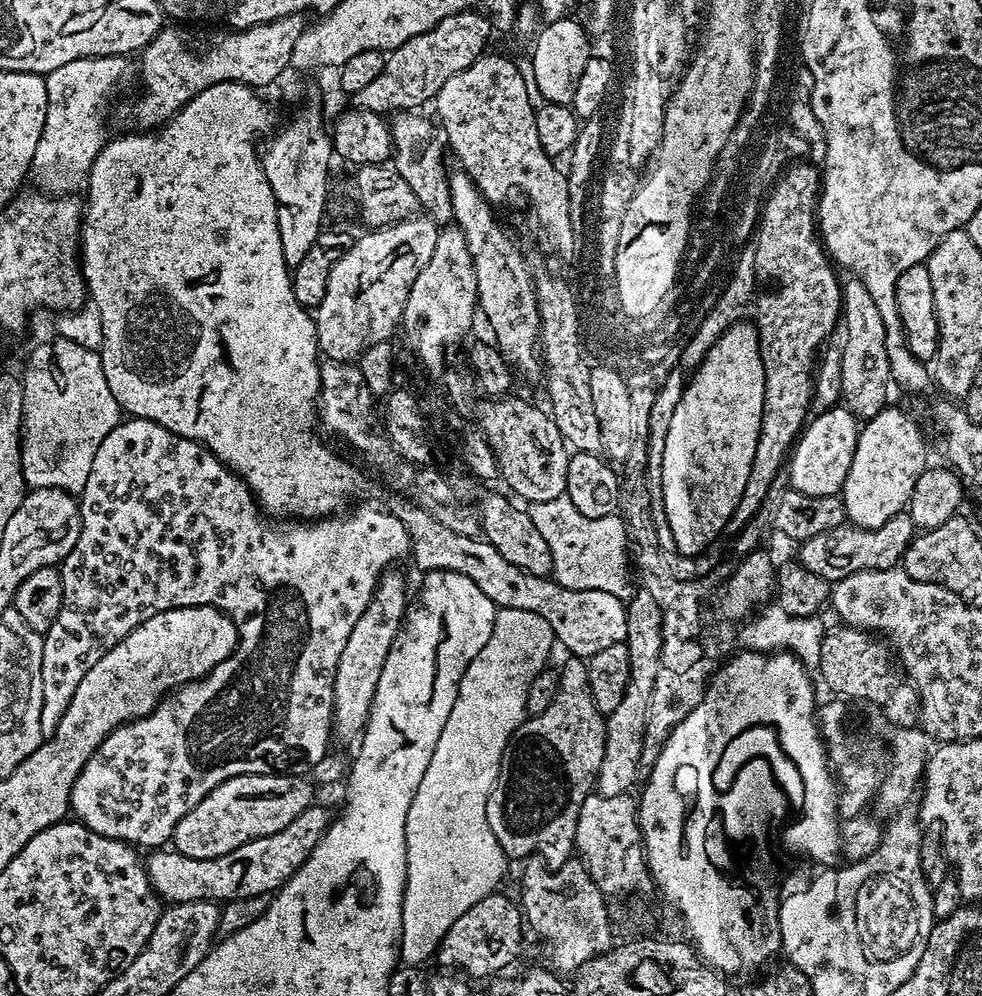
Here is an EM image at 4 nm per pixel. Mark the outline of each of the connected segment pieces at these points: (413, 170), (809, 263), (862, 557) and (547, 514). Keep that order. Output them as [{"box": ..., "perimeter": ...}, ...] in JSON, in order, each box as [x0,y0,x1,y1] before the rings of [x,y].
[{"box":[390,110,453,226],"perimeter":[[[397,110],[391,113],[390,129],[392,131],[392,158],[391,167],[402,178],[402,182],[406,182],[406,186],[410,186],[410,190],[414,190],[414,198],[417,205],[422,209],[423,215],[429,216],[437,226],[448,226],[453,223],[452,202],[450,200],[450,186],[448,185],[449,169],[444,169],[444,152],[446,156],[446,144],[442,139],[442,132],[439,127],[431,119],[420,116],[416,110]]]},{"box":[724,162,842,538],"perimeter":[[[808,162],[793,163],[792,176],[781,175],[771,185],[763,201],[758,227],[754,232],[756,249],[752,252],[750,268],[755,273],[755,287],[758,289],[754,300],[754,323],[760,333],[760,357],[764,363],[764,405],[758,446],[754,450],[754,462],[750,466],[750,478],[746,478],[746,490],[742,490],[742,498],[738,498],[734,506],[736,524],[728,520],[724,527],[724,532],[732,538],[739,536],[746,525],[757,519],[756,511],[763,506],[776,475],[785,471],[786,461],[810,416],[808,407],[815,390],[818,357],[836,322],[842,316],[842,284],[839,279],[836,281],[837,269],[818,235],[818,201],[822,172],[817,165],[815,168],[814,165],[806,163]]]},{"box":[798,511,914,582],"perimeter":[[[907,511],[894,514],[890,522],[877,528],[858,528],[855,524],[847,522],[834,530],[814,534],[814,538],[803,541],[799,545],[798,562],[806,566],[806,570],[814,570],[814,574],[830,582],[841,580],[850,574],[858,574],[862,570],[895,568],[903,561],[904,551],[911,544],[913,535],[914,525]]]},{"box":[527,494,634,602],"perimeter":[[[567,494],[554,498],[550,502],[538,502],[527,509],[534,526],[538,526],[538,534],[550,550],[552,559],[551,575],[562,588],[570,590],[606,590],[606,594],[614,594],[614,598],[625,602],[632,599],[634,587],[628,577],[630,557],[624,519],[618,515],[602,518],[586,518],[570,502]]]}]

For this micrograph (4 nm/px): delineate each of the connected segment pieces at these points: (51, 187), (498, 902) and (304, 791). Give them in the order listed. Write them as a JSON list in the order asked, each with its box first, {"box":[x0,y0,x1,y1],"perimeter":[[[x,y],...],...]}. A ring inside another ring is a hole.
[{"box":[30,56,130,199],"perimeter":[[[92,56],[89,59],[75,59],[71,62],[66,62],[65,65],[58,66],[58,69],[45,75],[44,80],[46,82],[47,100],[46,119],[43,122],[42,135],[38,140],[37,149],[34,150],[34,158],[32,159],[32,167],[30,169],[31,179],[34,178],[35,182],[33,185],[43,194],[51,196],[55,199],[70,198],[77,195],[76,192],[78,190],[83,191],[87,187],[89,172],[92,169],[94,158],[97,157],[108,141],[108,134],[106,134],[106,130],[102,122],[102,106],[107,102],[117,84],[120,84],[125,80],[130,70],[129,62],[130,60],[125,56]]]},{"box":[438,891,526,978],"perimeter":[[[495,891],[482,898],[482,902],[474,902],[474,906],[470,906],[470,910],[466,910],[466,914],[462,914],[462,918],[458,918],[450,930],[446,930],[438,949],[441,969],[455,970],[468,978],[492,978],[511,969],[508,967],[519,958],[520,951],[524,948],[526,921],[517,901],[507,900],[500,895],[499,891]]]},{"box":[171,774,314,858],"perimeter":[[[300,774],[275,776],[235,776],[210,790],[190,814],[172,829],[171,847],[186,858],[218,858],[246,846],[254,838],[266,838],[266,834],[278,834],[314,803],[314,784]]]}]

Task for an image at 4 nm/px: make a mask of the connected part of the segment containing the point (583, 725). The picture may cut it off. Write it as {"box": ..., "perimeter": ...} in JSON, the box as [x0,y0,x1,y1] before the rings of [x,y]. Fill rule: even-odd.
{"box":[486,658,606,868],"perimeter":[[[568,658],[564,665],[559,665],[558,671],[560,681],[554,702],[550,702],[542,714],[528,716],[516,727],[502,754],[498,778],[486,802],[488,825],[490,830],[494,830],[494,838],[498,838],[504,855],[509,858],[539,858],[549,868],[557,868],[573,859],[580,807],[587,796],[593,795],[598,766],[602,766],[606,746],[606,716],[592,701],[587,663],[580,658]]]}

